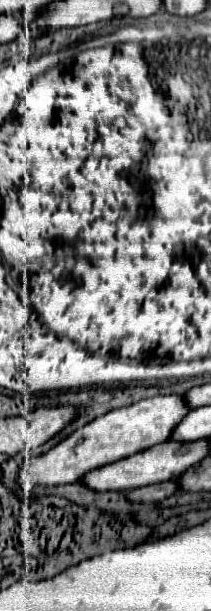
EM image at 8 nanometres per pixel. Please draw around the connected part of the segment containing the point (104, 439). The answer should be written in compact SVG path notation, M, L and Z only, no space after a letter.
M178 394L154 396L154 398L140 400L136 404L124 406L124 408L110 410L108 414L74 430L70 436L66 436L62 442L58 442L48 452L44 452L36 458L28 458L20 466L18 484L26 494L30 494L36 486L72 484L94 468L122 460L134 452L150 448L158 442L166 442L170 438L170 428L174 428L174 424L178 424L178 420L182 420L182 416L188 410L190 408L184 406L182 396L178 396Z

